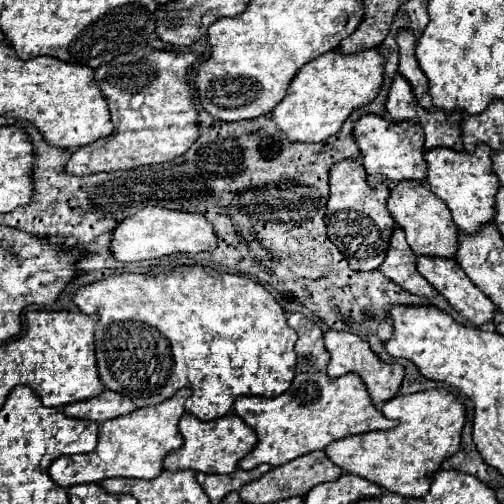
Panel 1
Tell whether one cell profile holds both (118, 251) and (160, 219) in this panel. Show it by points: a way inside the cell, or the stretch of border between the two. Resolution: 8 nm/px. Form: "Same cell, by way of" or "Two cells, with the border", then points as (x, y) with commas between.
Same cell, by way of (138, 233)

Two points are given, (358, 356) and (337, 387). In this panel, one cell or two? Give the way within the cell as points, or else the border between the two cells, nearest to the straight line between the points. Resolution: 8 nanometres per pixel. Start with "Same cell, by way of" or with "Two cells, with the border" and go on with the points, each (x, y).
Two cells, with the border (326, 371), (330, 378), (339, 378), (349, 373), (360, 376), (372, 404), (380, 408)

